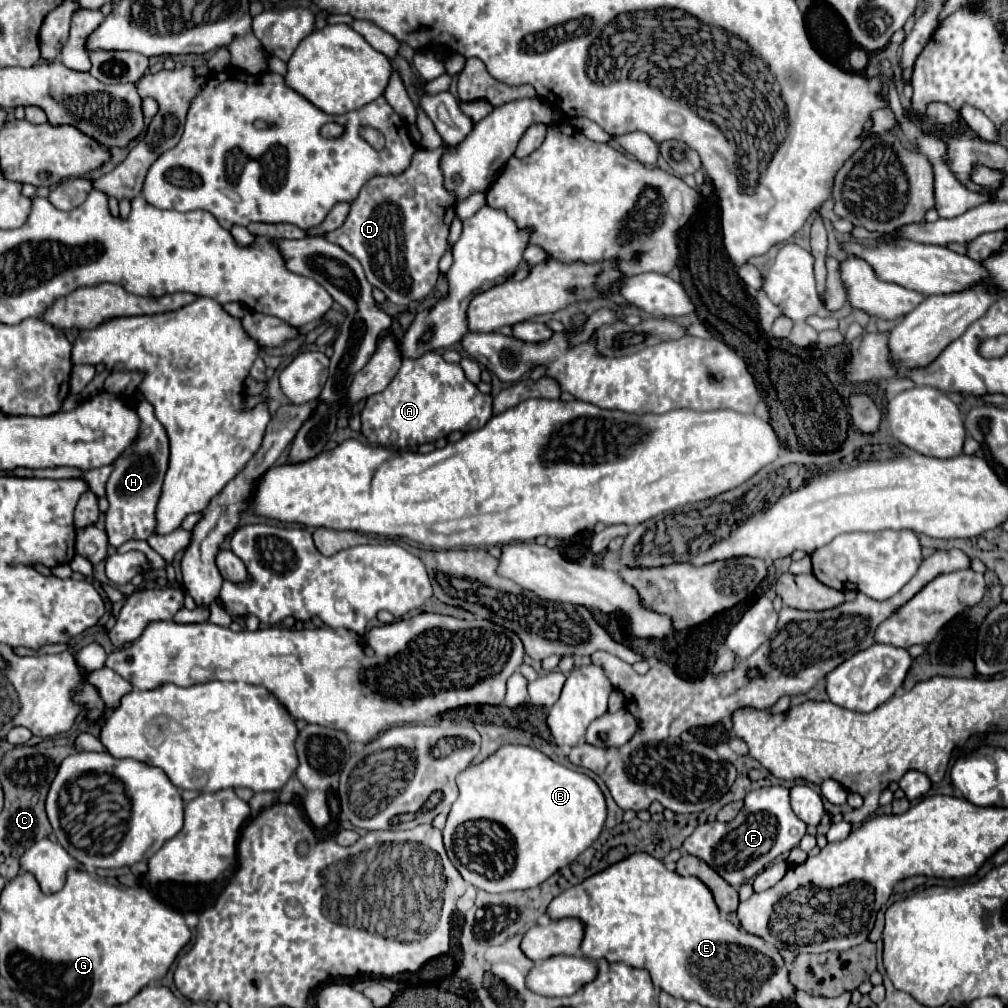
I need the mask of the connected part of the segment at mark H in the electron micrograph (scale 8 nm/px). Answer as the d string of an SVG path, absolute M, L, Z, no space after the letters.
M140 400L136 414L140 416L140 436L136 436L130 448L126 448L114 460L114 470L106 482L106 534L110 544L116 548L132 538L146 540L156 530L156 504L160 498L164 474L168 470L168 436L164 426L154 416L152 404L148 400Z

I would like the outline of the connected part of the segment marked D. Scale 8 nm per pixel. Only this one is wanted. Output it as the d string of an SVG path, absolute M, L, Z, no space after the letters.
M444 146L436 150L416 150L412 156L412 164L406 172L398 176L378 176L372 178L360 192L360 196L352 202L350 214L346 222L334 230L332 234L328 232L324 238L332 244L338 244L344 248L348 254L352 254L366 272L368 282L382 290L392 304L408 306L412 302L424 300L440 278L439 261L442 254L448 250L448 230L450 222L456 214L456 194L446 190L444 186L444 174L440 170L440 160L444 154Z

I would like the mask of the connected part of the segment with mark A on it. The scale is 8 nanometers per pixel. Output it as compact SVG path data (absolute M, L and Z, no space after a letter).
M438 352L406 358L384 392L366 398L362 410L362 434L372 444L406 450L408 444L424 444L446 438L454 430L480 430L492 418L492 396L482 394L462 372L460 364L448 364Z

